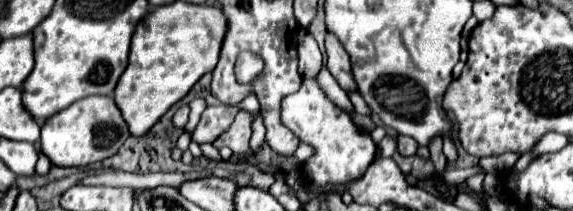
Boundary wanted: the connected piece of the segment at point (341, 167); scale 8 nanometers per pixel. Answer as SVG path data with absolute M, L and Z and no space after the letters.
M303 80L301 88L295 94L289 94L281 102L281 122L297 134L297 138L309 144L315 152L302 166L305 180L315 184L317 188L325 188L327 184L333 186L347 186L359 180L365 170L373 164L377 156L377 144L371 140L369 132L357 128L351 116L345 116L323 92L317 88L317 82Z

